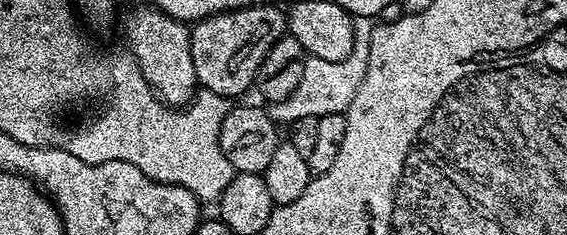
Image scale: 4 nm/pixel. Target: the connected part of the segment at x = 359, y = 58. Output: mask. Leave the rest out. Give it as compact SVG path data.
M354 18L354 47L349 56L344 56L344 60L333 62L307 57L300 84L296 84L292 96L288 96L284 102L273 103L273 117L279 123L289 124L300 120L300 116L320 119L329 114L345 114L346 109L350 107L352 96L356 96L360 88L360 80L364 80L364 72L368 68L370 37L374 27L375 23L369 18Z

